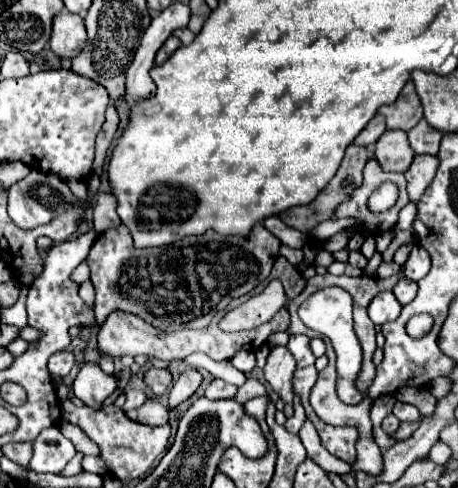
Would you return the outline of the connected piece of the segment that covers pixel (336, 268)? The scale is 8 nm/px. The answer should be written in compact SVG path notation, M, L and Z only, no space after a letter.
M339 261L331 263L331 265L327 267L327 271L329 271L331 275L351 275L351 277L359 277L359 275L361 275L359 269L351 267L349 263L339 263Z

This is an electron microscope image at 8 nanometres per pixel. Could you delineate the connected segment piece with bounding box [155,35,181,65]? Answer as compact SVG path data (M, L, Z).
M171 35L165 43L163 43L163 47L157 51L157 57L155 57L155 65L161 65L177 47L181 45L181 41L175 37L175 35Z

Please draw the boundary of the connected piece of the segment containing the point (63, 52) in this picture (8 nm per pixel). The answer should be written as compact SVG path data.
M61 11L53 17L53 35L49 39L49 45L55 55L59 57L77 57L87 41L85 25L79 15L73 15L69 11Z

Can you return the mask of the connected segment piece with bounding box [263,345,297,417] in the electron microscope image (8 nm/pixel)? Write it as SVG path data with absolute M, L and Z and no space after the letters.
M277 345L277 347L271 349L271 353L267 357L267 365L263 369L265 379L269 381L269 385L273 387L273 391L285 403L285 407L283 407L285 417L291 417L293 415L293 389L291 389L291 379L293 379L295 367L297 367L297 361L291 355L291 351L285 345Z

